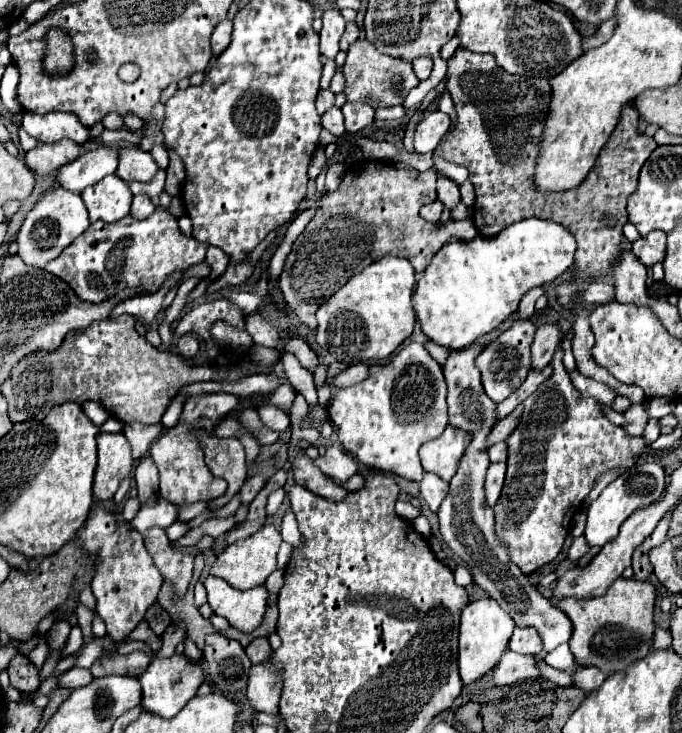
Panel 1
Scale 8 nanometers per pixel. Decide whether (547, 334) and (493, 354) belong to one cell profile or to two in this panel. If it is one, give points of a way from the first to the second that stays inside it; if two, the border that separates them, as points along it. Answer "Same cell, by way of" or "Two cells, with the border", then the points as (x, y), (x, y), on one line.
Two cells, with the border (531, 370), (531, 346), (537, 328)

